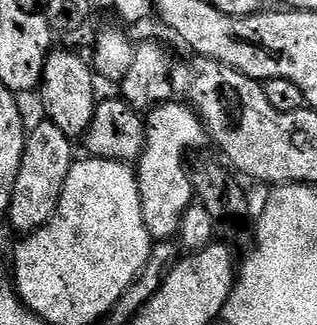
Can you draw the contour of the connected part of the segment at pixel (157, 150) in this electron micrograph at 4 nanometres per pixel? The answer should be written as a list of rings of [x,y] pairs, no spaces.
[[[168,103],[166,105],[158,106],[150,112],[146,114],[145,124],[147,127],[147,142],[145,143],[145,147],[143,148],[143,154],[140,155],[139,160],[137,162],[137,176],[139,179],[139,194],[141,195],[141,215],[145,219],[145,227],[149,231],[149,235],[151,236],[152,242],[158,243],[160,241],[169,241],[172,240],[179,232],[179,224],[181,223],[181,219],[185,215],[185,211],[193,204],[193,186],[191,184],[191,175],[188,169],[189,165],[189,156],[187,157],[187,153],[194,154],[196,151],[194,149],[199,149],[203,144],[208,144],[209,134],[207,128],[203,126],[203,121],[199,118],[198,113],[195,112],[194,109],[191,108],[190,104],[183,103],[183,105],[179,105],[180,103]]]

